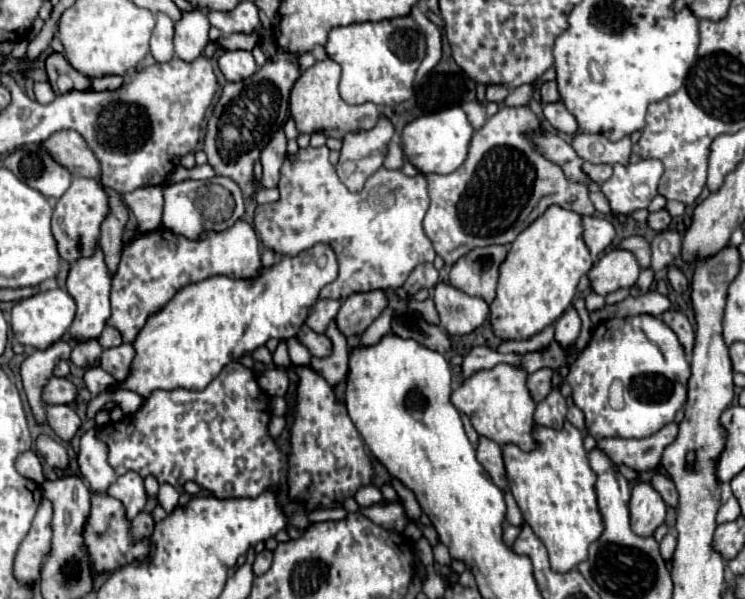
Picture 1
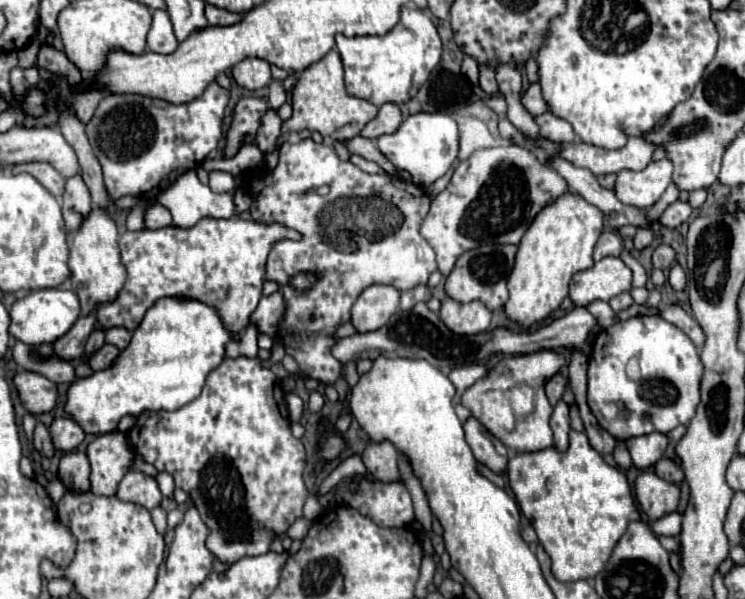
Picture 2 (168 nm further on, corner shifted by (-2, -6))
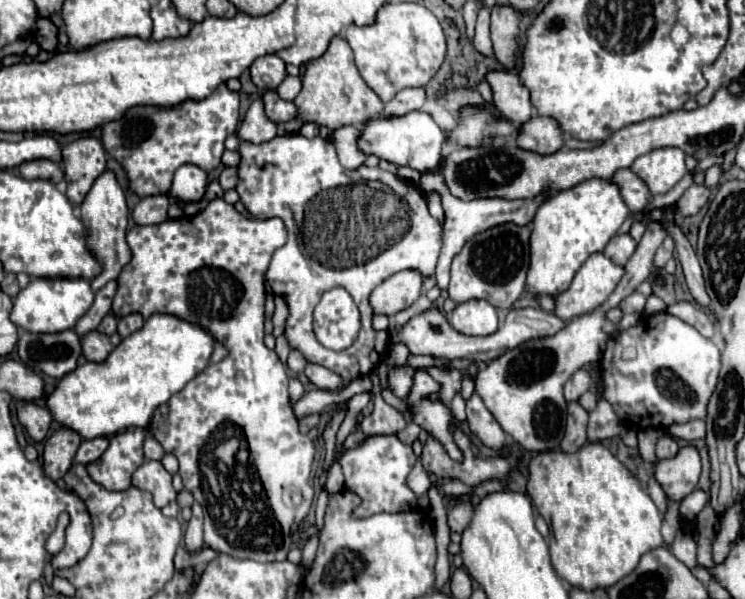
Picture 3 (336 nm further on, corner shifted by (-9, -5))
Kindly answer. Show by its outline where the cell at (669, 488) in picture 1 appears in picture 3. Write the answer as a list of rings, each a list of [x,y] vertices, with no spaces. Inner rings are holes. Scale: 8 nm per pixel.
[[[661,436],[657,442],[657,458],[673,458],[679,452],[679,444],[671,436]]]

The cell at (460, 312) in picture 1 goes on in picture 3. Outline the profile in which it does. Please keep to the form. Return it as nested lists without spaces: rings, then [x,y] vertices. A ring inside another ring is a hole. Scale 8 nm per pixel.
[[[469,300],[455,306],[451,324],[461,334],[487,336],[497,330],[497,310],[487,300]]]

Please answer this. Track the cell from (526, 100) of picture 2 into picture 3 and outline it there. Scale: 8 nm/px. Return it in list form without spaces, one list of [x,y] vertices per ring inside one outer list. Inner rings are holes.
[[[489,72],[487,82],[493,88],[493,98],[497,110],[513,120],[515,124],[523,124],[533,116],[533,104],[529,90],[521,84],[517,72]]]

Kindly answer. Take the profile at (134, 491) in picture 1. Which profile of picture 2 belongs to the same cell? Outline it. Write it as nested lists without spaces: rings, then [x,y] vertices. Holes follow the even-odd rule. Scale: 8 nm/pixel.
[[[132,469],[124,475],[116,497],[122,501],[134,501],[138,505],[144,505],[146,509],[154,509],[162,501],[162,493],[158,489],[156,479],[150,475],[144,475],[142,471],[136,471],[136,469]]]

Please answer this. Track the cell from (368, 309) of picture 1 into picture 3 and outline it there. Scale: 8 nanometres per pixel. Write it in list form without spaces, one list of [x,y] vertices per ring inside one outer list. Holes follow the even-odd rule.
[[[403,270],[383,280],[371,292],[371,298],[369,298],[373,314],[385,314],[393,318],[397,312],[405,310],[419,298],[421,282],[423,282],[423,276],[415,270]]]

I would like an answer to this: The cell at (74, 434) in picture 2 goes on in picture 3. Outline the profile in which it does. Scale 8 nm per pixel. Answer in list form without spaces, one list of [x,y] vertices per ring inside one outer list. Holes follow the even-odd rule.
[[[63,426],[63,428],[55,430],[47,438],[45,452],[43,452],[43,472],[45,472],[45,476],[49,476],[53,482],[63,478],[63,474],[73,464],[73,456],[75,456],[81,442],[83,442],[81,434],[71,430],[71,428]]]

